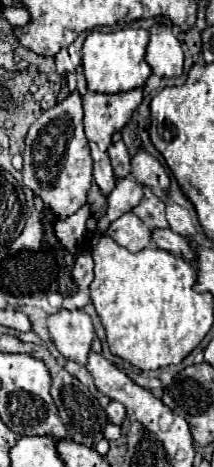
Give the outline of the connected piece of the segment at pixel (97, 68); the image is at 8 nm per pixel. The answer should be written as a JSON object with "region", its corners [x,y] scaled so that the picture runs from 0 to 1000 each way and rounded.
{"region":[[[565,60],[547,69],[425,69],[379,107],[379,137],[407,167],[407,193],[472,201],[547,201],[650,188],[706,158],[678,133],[678,103],[696,94],[696,69],[668,60]]]}

